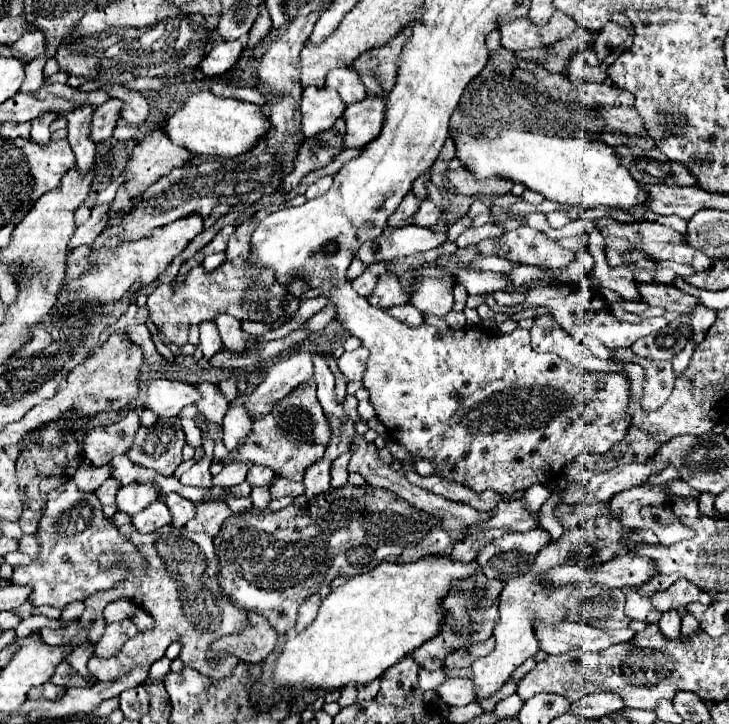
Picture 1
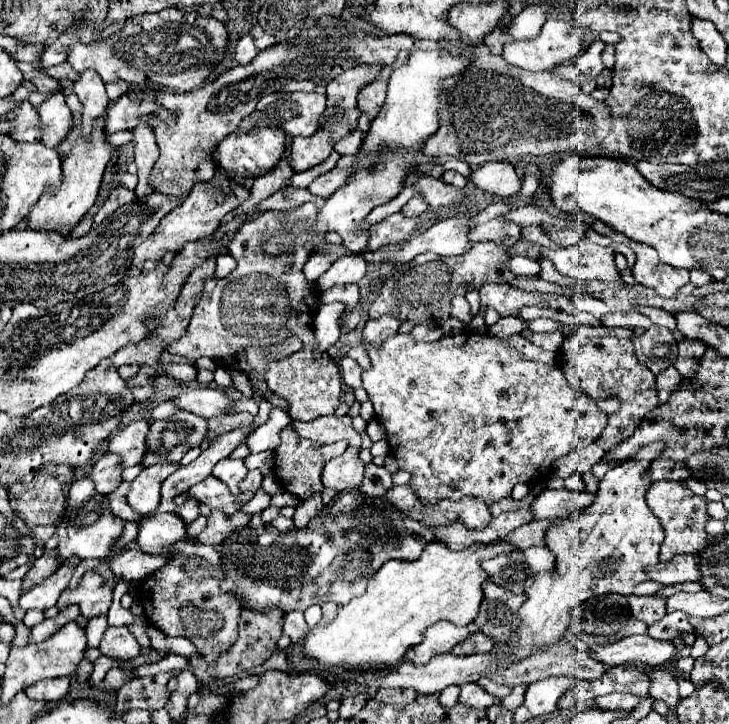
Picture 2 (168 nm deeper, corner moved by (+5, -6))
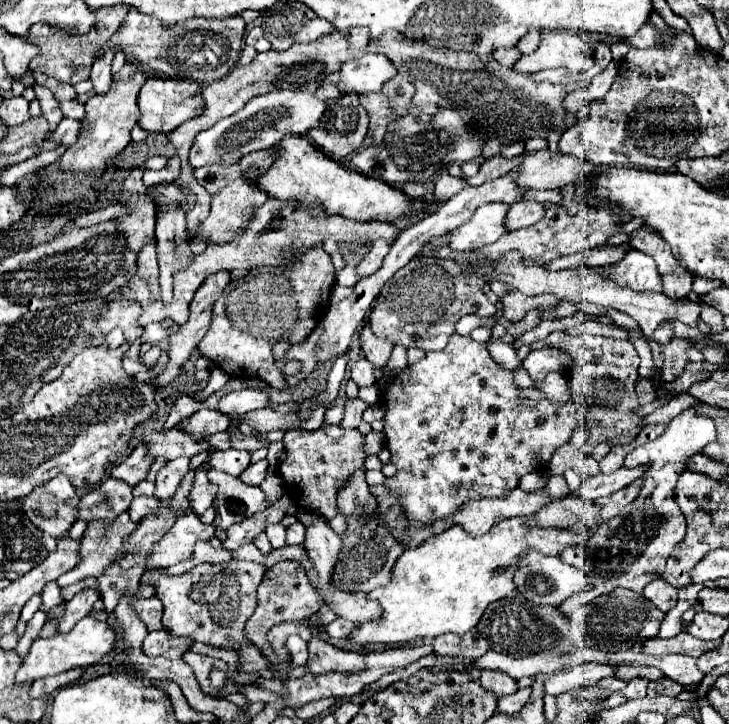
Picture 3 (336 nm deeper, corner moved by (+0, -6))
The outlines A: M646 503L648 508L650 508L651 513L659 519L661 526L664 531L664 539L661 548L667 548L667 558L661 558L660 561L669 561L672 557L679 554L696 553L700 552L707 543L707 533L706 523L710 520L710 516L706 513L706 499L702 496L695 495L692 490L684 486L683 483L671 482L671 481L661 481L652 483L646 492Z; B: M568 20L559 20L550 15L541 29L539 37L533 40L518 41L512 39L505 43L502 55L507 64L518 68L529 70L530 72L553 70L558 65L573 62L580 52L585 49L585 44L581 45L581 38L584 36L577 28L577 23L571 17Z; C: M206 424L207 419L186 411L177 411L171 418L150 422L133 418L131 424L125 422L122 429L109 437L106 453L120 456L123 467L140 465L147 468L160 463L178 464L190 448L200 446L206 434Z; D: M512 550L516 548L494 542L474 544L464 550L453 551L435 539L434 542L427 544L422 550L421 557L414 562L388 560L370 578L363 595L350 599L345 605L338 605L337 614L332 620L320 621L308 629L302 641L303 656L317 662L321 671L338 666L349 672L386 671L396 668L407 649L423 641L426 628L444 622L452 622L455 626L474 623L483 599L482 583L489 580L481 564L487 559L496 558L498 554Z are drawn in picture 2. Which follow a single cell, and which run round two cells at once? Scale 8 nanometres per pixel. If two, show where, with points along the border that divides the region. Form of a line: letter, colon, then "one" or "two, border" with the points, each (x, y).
A: one
B: one
C: two, border (150, 422), (144, 439), (140, 464)
D: one

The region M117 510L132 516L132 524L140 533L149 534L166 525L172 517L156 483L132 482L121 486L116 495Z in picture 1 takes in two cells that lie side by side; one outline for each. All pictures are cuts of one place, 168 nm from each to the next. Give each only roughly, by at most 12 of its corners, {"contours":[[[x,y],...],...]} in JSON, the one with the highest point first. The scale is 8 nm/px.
{"contours":[[[156,483],[117,490],[117,510],[132,516],[161,498]],[[161,498],[133,514],[131,523],[149,534],[171,525],[171,512]]]}

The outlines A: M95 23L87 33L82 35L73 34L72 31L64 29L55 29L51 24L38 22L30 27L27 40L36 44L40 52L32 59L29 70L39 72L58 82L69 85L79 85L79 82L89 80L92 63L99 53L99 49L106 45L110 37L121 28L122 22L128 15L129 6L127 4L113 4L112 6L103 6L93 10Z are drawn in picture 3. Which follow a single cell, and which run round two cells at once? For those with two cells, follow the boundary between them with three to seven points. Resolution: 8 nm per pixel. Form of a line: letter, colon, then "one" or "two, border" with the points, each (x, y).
A: one

